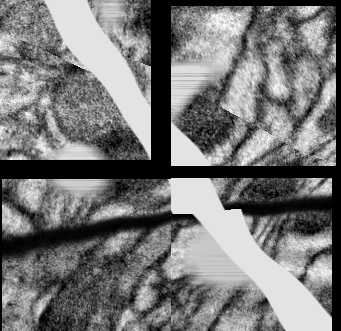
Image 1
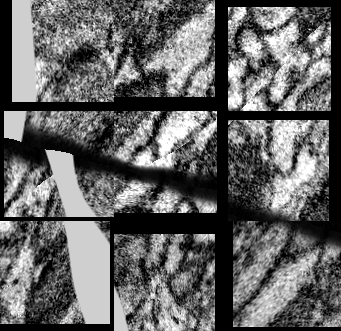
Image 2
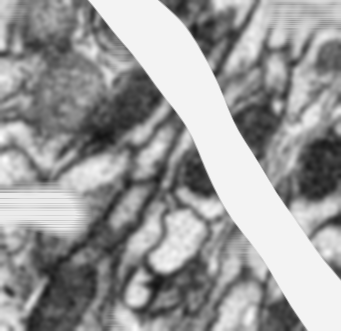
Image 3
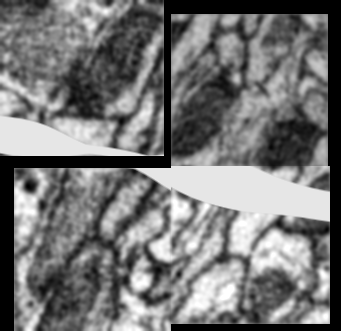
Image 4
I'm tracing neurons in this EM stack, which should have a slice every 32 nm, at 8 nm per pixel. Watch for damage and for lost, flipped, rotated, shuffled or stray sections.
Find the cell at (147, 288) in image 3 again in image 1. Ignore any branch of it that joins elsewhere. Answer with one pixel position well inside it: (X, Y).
(147, 293)

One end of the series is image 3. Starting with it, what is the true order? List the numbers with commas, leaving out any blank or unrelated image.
3, 4, 1, 2

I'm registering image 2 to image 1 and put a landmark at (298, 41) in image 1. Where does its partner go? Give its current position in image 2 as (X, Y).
(268, 49)

